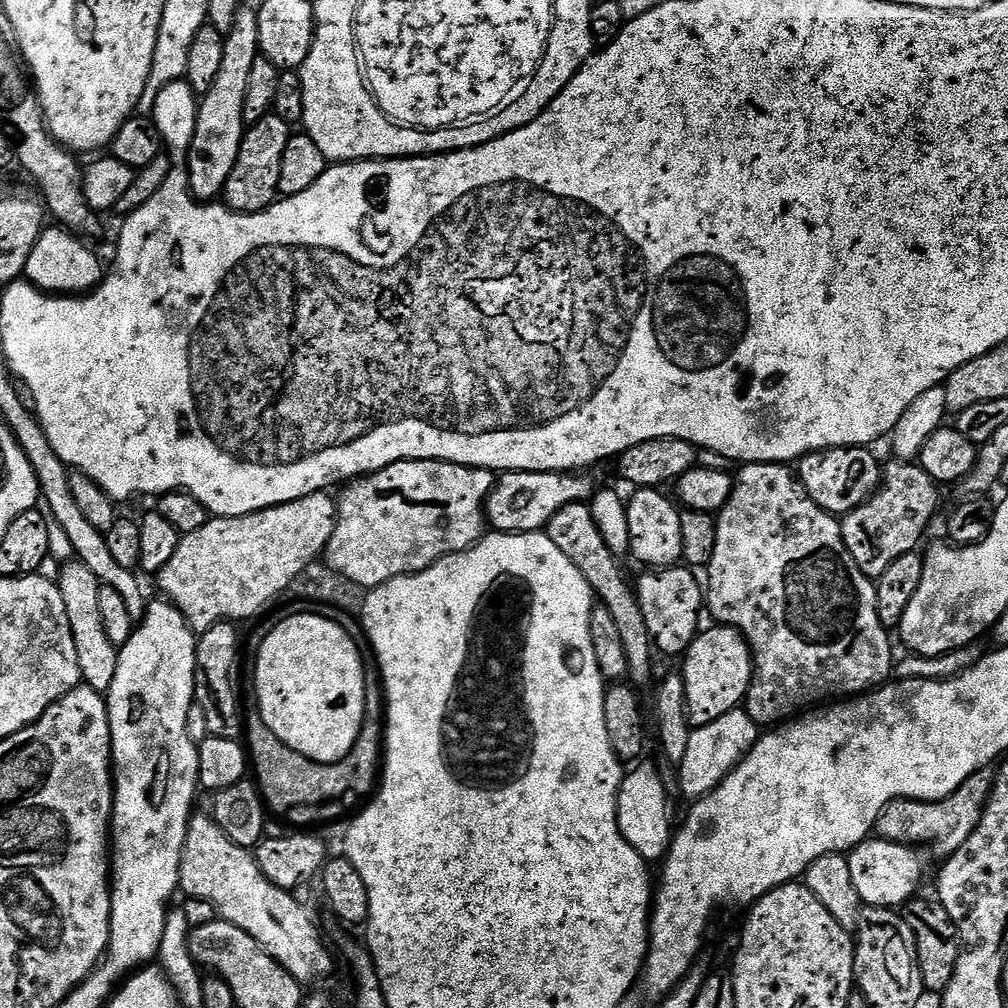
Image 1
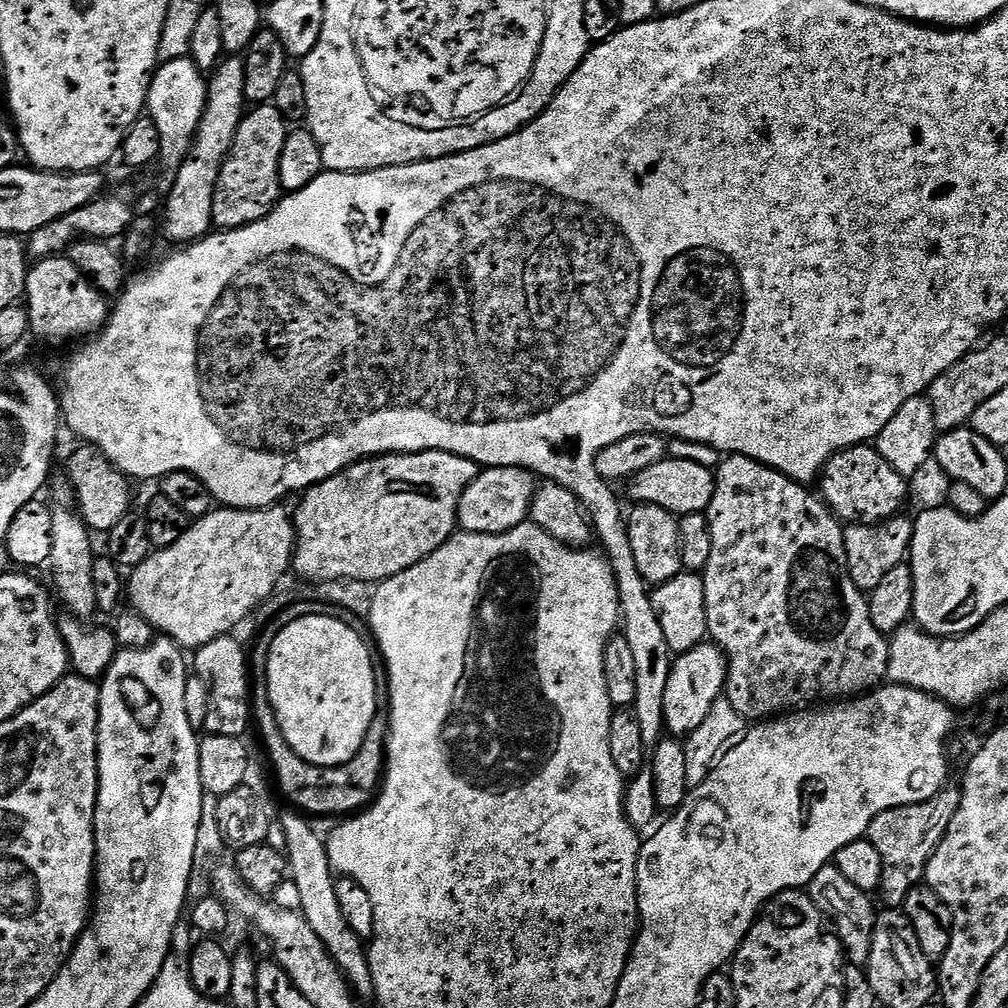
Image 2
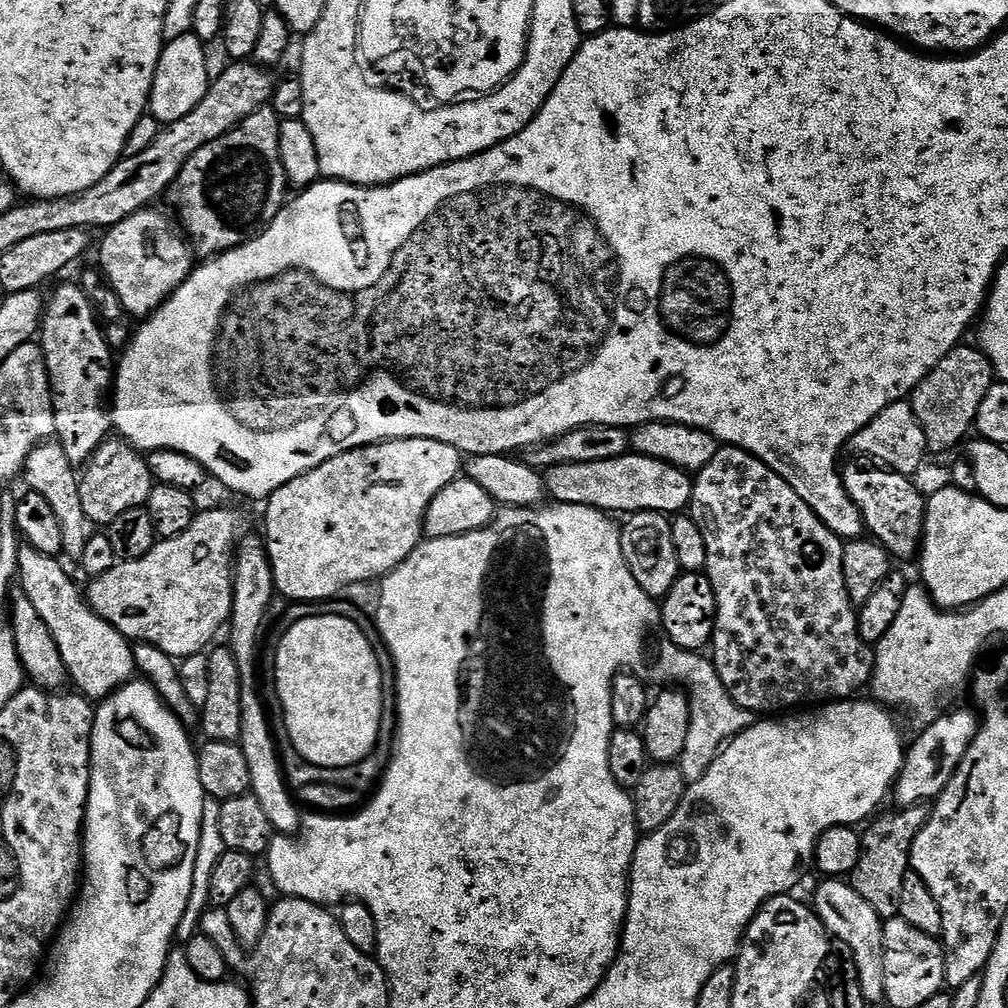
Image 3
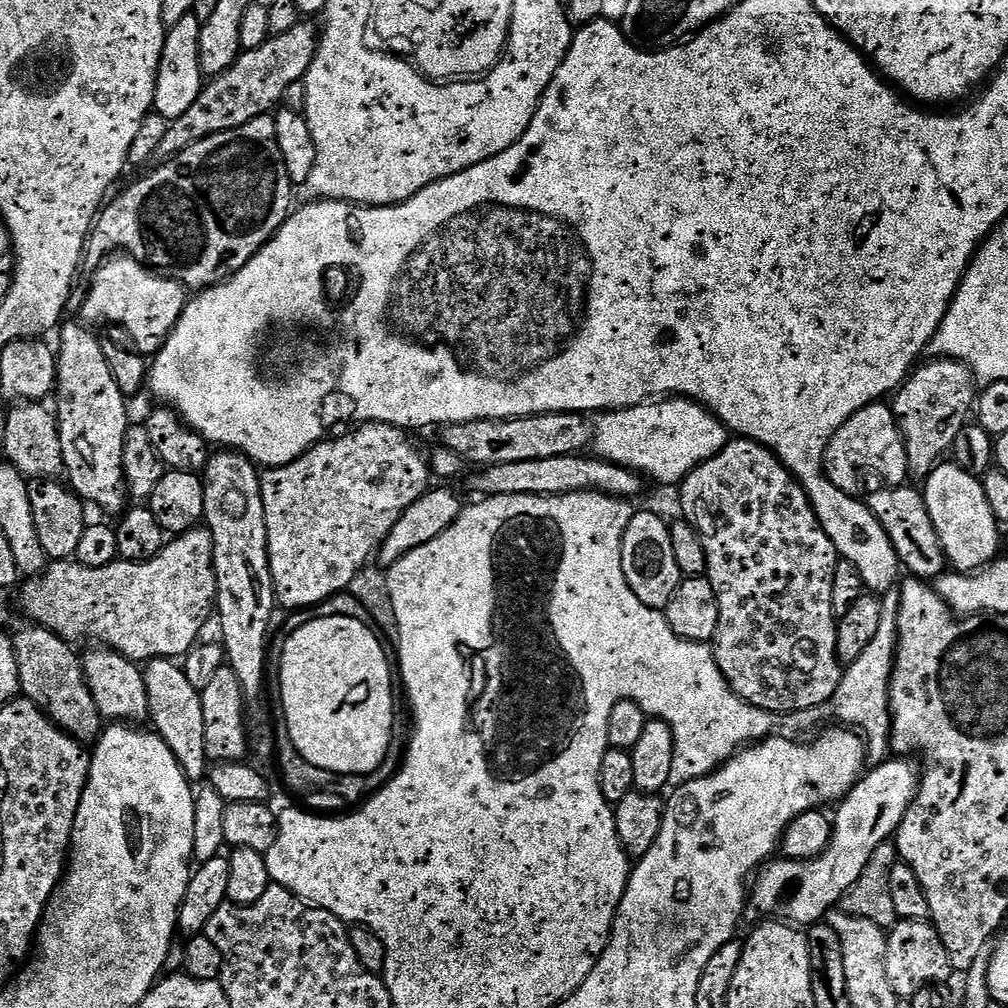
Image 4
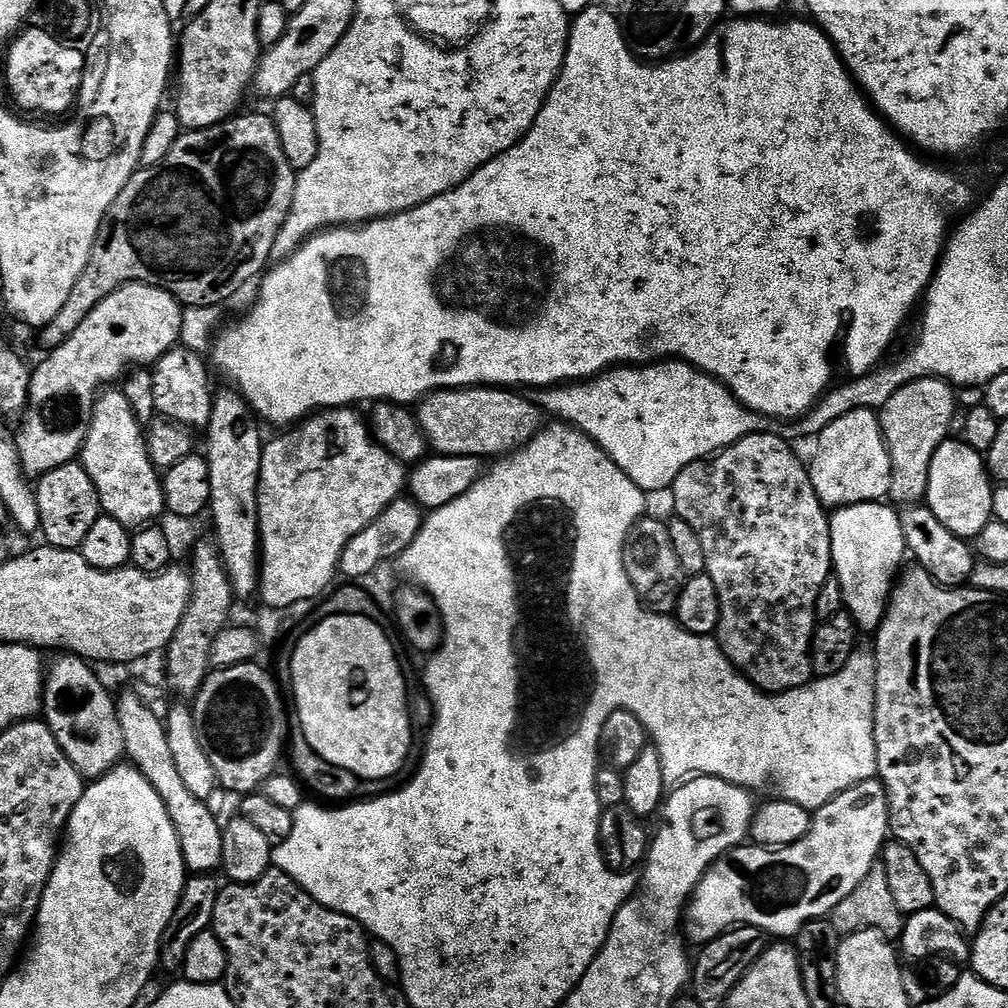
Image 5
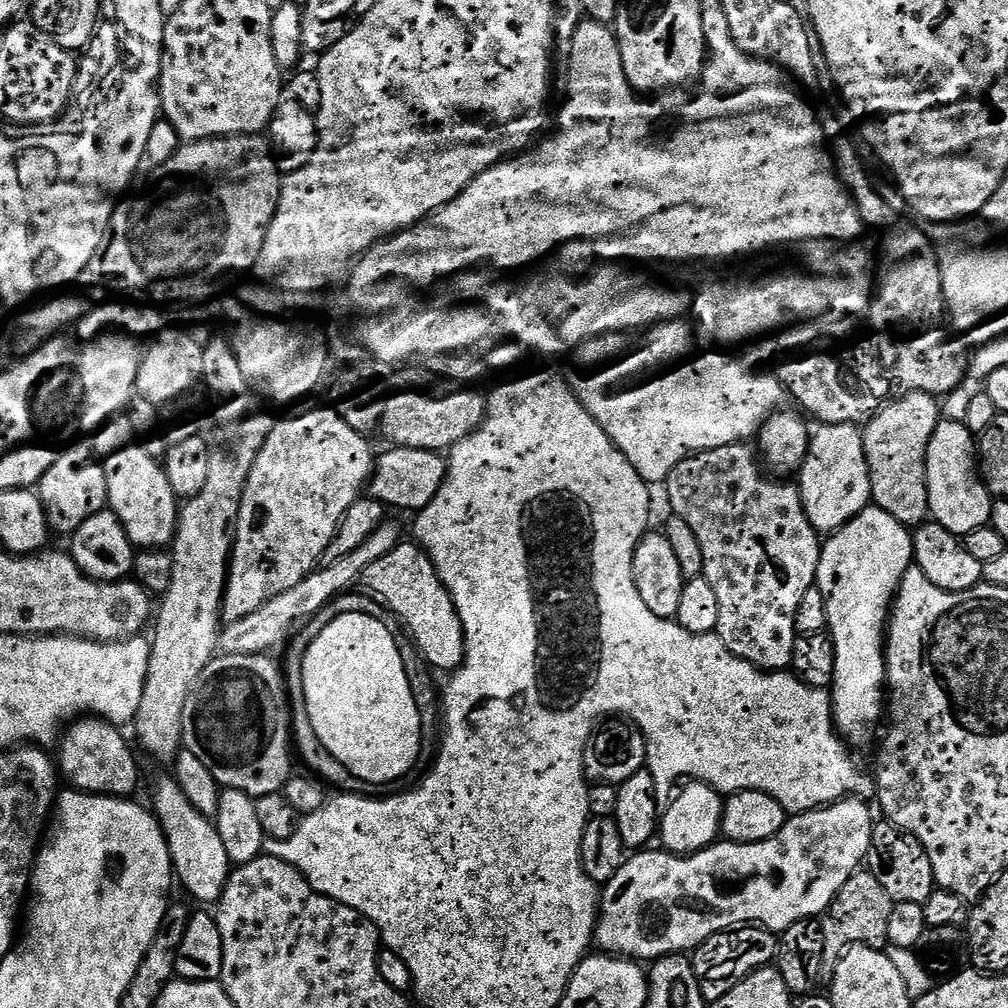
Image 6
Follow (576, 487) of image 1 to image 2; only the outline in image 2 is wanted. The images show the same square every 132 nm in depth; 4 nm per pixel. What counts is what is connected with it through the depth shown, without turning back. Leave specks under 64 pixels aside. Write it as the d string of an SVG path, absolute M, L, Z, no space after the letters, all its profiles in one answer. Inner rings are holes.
M485 467L466 486L458 502L457 525L463 531L497 536L514 530L529 519L532 511L532 494L538 487L538 480L527 468L489 468Z

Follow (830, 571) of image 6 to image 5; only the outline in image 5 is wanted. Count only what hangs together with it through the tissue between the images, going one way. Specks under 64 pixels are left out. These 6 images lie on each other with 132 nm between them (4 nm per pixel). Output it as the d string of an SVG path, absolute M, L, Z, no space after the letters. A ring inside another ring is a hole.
M884 502L855 504L849 508L835 509L831 513L830 523L832 566L842 586L844 607L855 618L857 629L864 631L865 628L868 634L875 633L888 610L888 602L897 583L904 556L906 560L900 512Z

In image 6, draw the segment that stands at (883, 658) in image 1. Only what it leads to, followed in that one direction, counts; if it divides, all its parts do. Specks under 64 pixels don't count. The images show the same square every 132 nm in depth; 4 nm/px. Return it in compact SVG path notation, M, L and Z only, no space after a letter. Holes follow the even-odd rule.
M741 442L730 446L718 446L714 450L706 450L705 452L693 452L668 475L666 489L668 488L668 500L672 503L671 511L678 518L682 518L682 522L690 525L690 530L694 530L694 535L702 546L703 579L710 582L710 587L714 589L714 594L718 598L718 626L715 633L722 638L722 642L726 642L726 650L734 653L739 660L750 662L755 668L788 670L792 668L794 642L798 635L796 631L798 605L802 602L806 590L810 590L816 583L822 540L815 526L810 522L810 518L806 518L806 510L802 506L799 487L792 482L777 482L775 479L769 478L758 459L757 453L753 449L752 453L748 447L747 443Z

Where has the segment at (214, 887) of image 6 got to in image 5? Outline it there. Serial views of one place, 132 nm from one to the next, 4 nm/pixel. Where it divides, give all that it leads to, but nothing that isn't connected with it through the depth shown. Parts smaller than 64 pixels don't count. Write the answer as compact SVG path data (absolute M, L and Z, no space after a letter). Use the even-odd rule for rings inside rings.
M124 692L116 700L116 717L118 726L122 726L122 742L125 757L158 790L158 798L166 806L166 814L170 814L170 822L174 822L174 830L178 834L178 846L182 846L182 858L185 869L192 874L212 874L222 865L221 821L216 821L217 813L207 808L206 800L194 798L190 790L182 783L174 760L170 755L169 743L166 742L166 730L161 713L147 708L132 692Z

